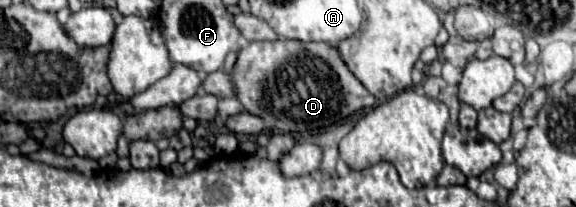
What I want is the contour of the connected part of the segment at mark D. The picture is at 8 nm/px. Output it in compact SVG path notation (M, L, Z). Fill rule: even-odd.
M251 42L239 50L235 62L235 86L237 98L247 112L261 116L269 128L281 132L327 128L333 122L375 104L375 96L349 72L337 50L323 42Z

